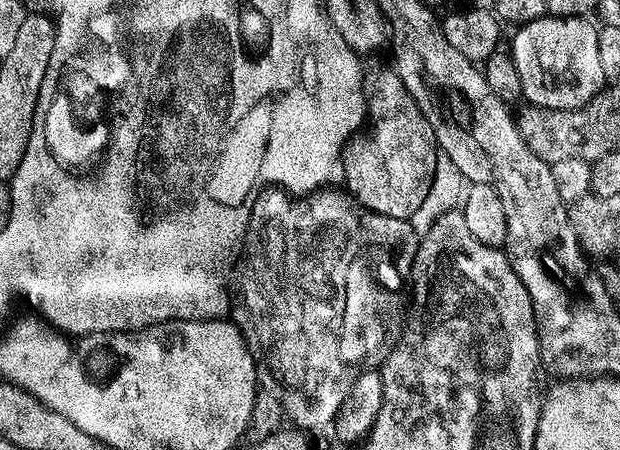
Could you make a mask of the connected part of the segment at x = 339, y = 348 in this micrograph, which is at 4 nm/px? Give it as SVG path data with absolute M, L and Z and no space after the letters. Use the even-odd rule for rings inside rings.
M263 188L254 195L250 202L250 219L246 225L246 236L240 243L242 255L239 256L238 267L234 270L234 299L229 299L228 302L229 317L232 319L234 325L238 327L238 331L244 336L246 347L254 361L254 367L258 373L259 387L268 392L272 392L272 396L276 396L276 400L282 405L283 415L289 421L291 418L294 421L291 423L294 424L302 424L298 422L333 423L335 416L338 414L340 404L344 404L344 396L348 396L348 392L352 388L354 381L361 376L363 370L372 370L381 367L386 357L394 351L394 345L397 344L398 337L402 335L403 323L395 320L396 306L394 304L390 306L385 300L374 302L374 300L378 300L378 296L381 294L388 294L388 300L390 300L390 294L396 294L396 292L390 293L390 284L388 282L378 282L380 284L379 292L374 288L372 282L368 282L368 276L362 274L362 268L358 268L356 262L348 264L348 260L352 256L356 256L358 250L362 250L362 246L366 246L366 242L368 242L374 248L378 248L378 246L384 244L382 248L390 248L390 252L392 252L392 256L396 260L402 261L403 258L403 263L409 264L414 260L414 254L418 250L418 243L420 241L419 235L417 233L414 235L414 230L410 227L411 223L407 219L385 218L379 214L374 214L373 211L366 210L354 198L353 194L342 188L339 188L339 190L334 189L338 188L318 188L305 196L293 198L287 191L281 188ZM332 262L334 262L334 266L338 266L336 268L336 270L340 270L338 274L344 276L344 280L348 280L348 282L344 282L344 286L336 286L336 288L352 288L350 290L344 290L344 292L348 292L348 294L344 294L344 298L340 298L340 290L338 290L338 298L336 298L336 308L338 310L336 312L332 312Z

